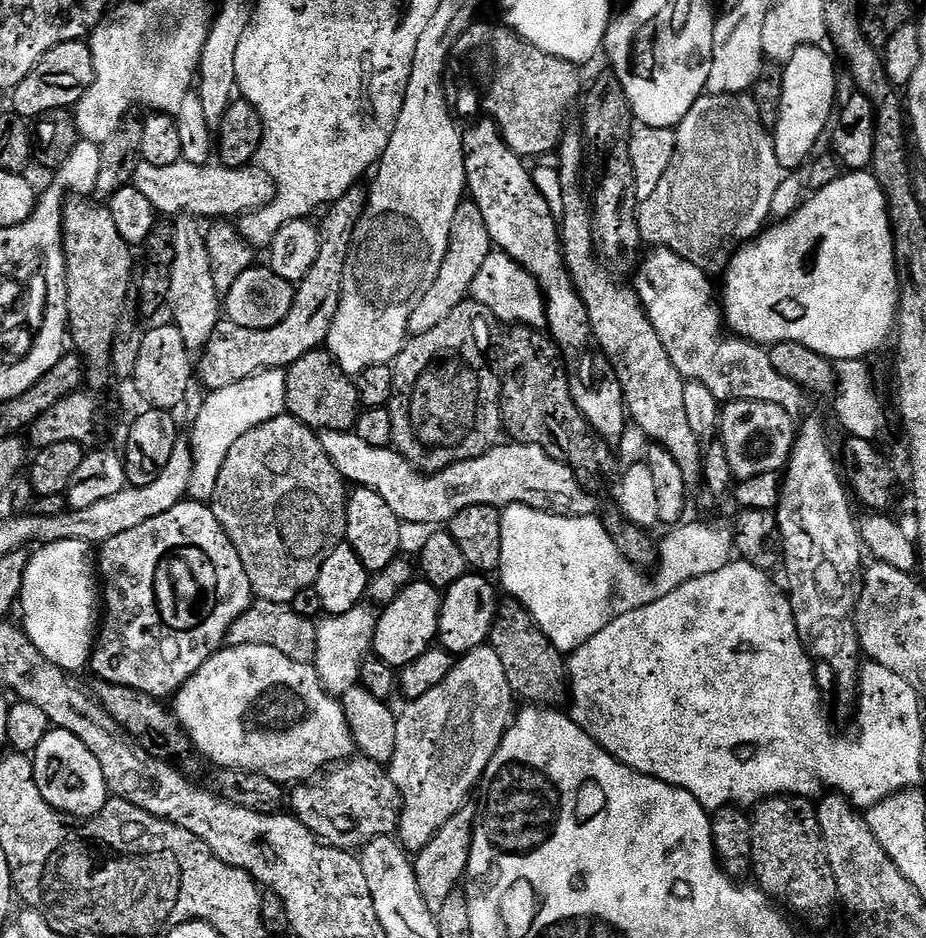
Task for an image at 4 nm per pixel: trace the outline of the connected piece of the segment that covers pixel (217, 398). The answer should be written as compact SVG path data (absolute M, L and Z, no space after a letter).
M281 369L259 372L248 379L243 379L242 382L223 387L222 390L211 392L206 396L207 399L198 412L188 441L192 449L192 468L187 493L189 499L200 503L211 501L222 463L225 462L234 442L238 442L243 434L287 411L286 376L287 373Z

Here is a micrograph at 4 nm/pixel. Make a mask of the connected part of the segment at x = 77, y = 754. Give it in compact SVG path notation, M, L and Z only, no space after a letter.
M52 728L39 737L34 755L31 757L32 778L35 780L42 798L50 806L63 812L68 818L87 818L98 814L110 799L108 783L102 774L102 766L98 766L98 758L61 728Z

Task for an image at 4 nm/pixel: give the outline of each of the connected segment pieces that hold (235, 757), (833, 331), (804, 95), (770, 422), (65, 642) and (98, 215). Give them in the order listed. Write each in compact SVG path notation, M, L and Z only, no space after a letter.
M247 644L246 646L221 647L219 652L214 653L180 687L180 691L174 697L174 711L178 722L187 730L188 736L192 740L192 745L194 745L201 757L204 755L206 759L213 760L216 766L220 768L240 768L244 772L257 772L281 786L295 786L301 782L311 781L313 777L323 773L329 766L349 759L354 752L352 728L348 725L348 715L344 712L343 703L325 690L312 664L294 662L290 658L286 658L286 654L282 654L282 650L274 650L274 646Z
M871 171L848 172L841 174L837 180L830 182L822 190L812 192L792 216L778 224L779 228L765 230L755 240L736 249L726 265L728 273L724 276L724 302L722 301L723 323L731 335L743 340L752 341L756 345L771 346L782 342L798 342L806 346L806 350L814 350L814 354L822 354L826 359L860 359L870 357L884 343L891 341L894 329L898 324L900 306L900 279L896 273L896 243L892 237L892 219L888 216L888 199L882 186Z
M812 45L800 47L785 63L781 71L782 102L776 127L772 130L778 164L786 172L794 172L809 161L817 140L831 125L836 105L836 70L824 48Z
M730 401L719 409L718 443L725 447L730 470L737 481L758 478L758 474L785 471L797 438L794 416L769 402Z
M59 540L37 547L28 557L18 612L19 608L24 615L22 630L28 635L30 642L34 642L38 650L42 650L47 660L69 674L79 673L79 668L87 669L98 635L98 572L94 567L94 552L89 544L77 540Z
M68 202L64 206L65 281L68 284L69 296L67 331L70 333L71 347L91 367L93 364L96 368L107 369L119 318L123 313L124 305L129 301L130 289L134 284L133 249L122 238L122 234L118 234L118 226L114 226L114 218L110 218L108 211L100 209L99 212L98 209L87 208L84 204L87 203Z

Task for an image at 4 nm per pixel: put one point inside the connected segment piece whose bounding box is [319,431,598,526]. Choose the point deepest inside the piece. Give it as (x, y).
(512, 473)

